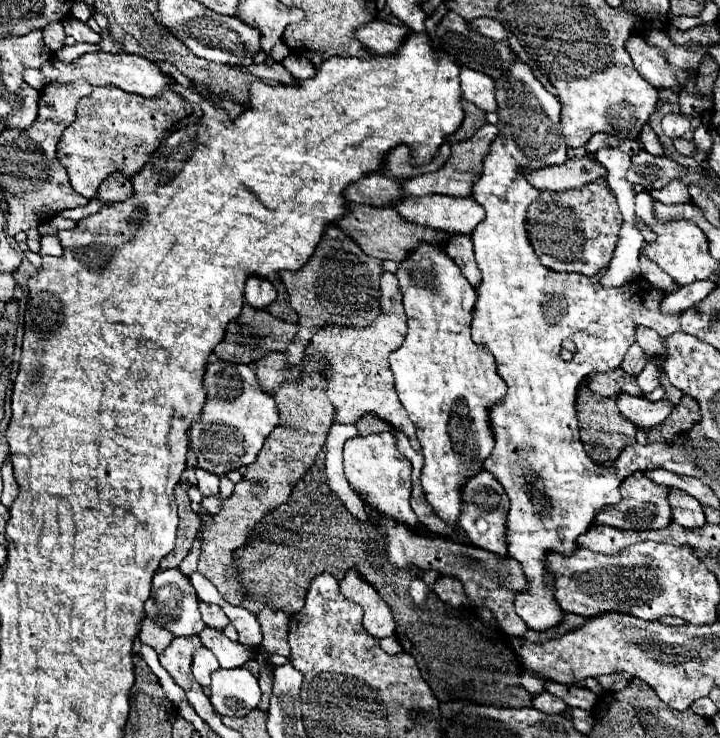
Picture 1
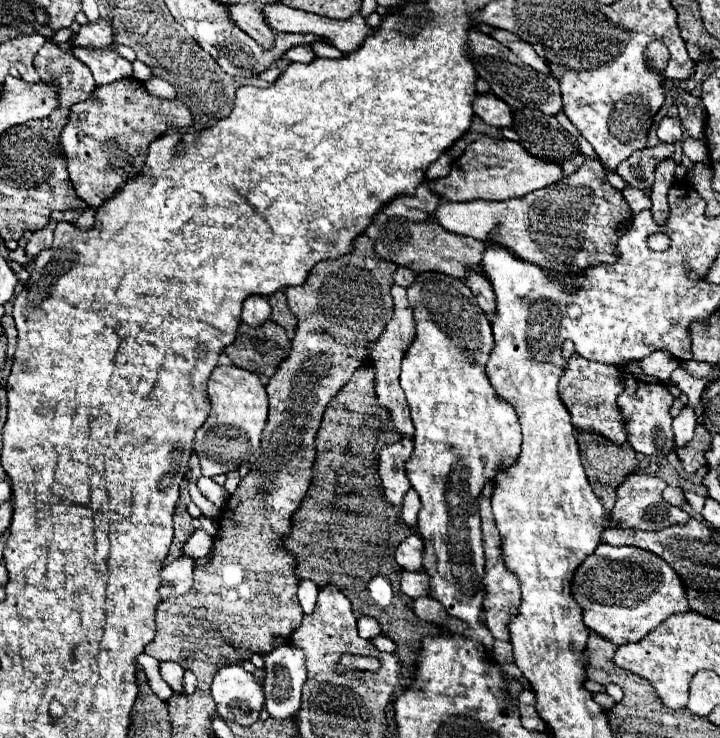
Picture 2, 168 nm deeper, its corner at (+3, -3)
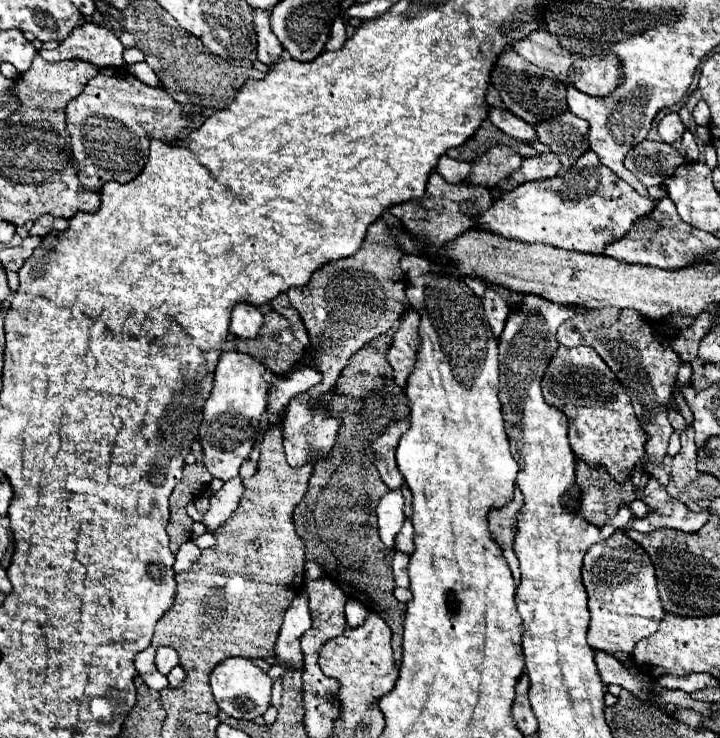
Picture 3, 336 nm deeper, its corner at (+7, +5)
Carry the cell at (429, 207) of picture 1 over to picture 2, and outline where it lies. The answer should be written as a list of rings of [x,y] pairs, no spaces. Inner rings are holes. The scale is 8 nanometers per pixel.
[[[586,158],[576,174],[542,190],[530,192],[524,198],[504,202],[442,200],[432,214],[432,220],[442,224],[442,228],[448,232],[476,240],[486,240],[494,228],[500,226],[496,240],[522,260],[552,272],[580,274],[596,264],[612,264],[616,260],[616,244],[632,222],[632,210],[628,208],[620,190],[614,186],[610,188],[602,164]]]

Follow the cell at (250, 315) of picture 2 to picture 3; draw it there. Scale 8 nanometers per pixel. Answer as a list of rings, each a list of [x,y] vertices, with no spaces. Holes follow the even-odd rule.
[[[240,302],[234,312],[232,312],[232,320],[230,320],[230,336],[236,338],[252,338],[258,334],[262,326],[262,310],[250,304]]]

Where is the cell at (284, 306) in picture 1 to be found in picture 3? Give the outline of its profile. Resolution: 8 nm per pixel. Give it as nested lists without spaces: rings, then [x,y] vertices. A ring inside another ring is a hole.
[[[286,294],[276,296],[276,298],[270,302],[270,306],[272,306],[272,310],[276,310],[278,314],[282,314],[282,316],[290,322],[294,336],[296,336],[296,338],[304,344],[304,348],[308,350],[308,348],[310,348],[310,338],[308,338],[308,332],[306,332],[306,328],[304,328],[304,322],[302,322],[300,314],[298,314],[298,312],[292,308],[292,304],[288,302],[288,296],[286,296]]]

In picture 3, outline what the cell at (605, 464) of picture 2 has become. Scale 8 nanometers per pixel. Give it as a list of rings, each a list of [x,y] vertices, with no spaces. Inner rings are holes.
[[[584,462],[576,464],[576,488],[578,488],[578,504],[576,492],[572,492],[574,510],[584,516],[590,524],[604,526],[614,518],[620,506],[626,506],[636,500],[636,492],[632,480],[618,484],[610,478],[606,470],[590,468]]]

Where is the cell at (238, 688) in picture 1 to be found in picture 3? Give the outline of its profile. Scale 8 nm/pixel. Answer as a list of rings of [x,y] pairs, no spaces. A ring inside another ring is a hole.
[[[228,658],[220,662],[210,674],[210,686],[220,710],[224,710],[232,718],[254,720],[270,708],[272,678],[248,658]]]

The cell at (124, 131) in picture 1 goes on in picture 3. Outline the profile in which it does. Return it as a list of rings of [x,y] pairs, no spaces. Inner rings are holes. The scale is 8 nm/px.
[[[102,68],[86,84],[84,92],[68,104],[66,118],[68,118],[68,132],[72,136],[72,152],[78,162],[78,176],[84,188],[90,192],[98,192],[110,180],[116,182],[134,180],[148,162],[150,140],[172,142],[178,138],[178,132],[190,124],[190,112],[182,104],[172,100],[172,96],[168,96],[168,92],[162,86],[158,88],[146,86],[126,68]]]

